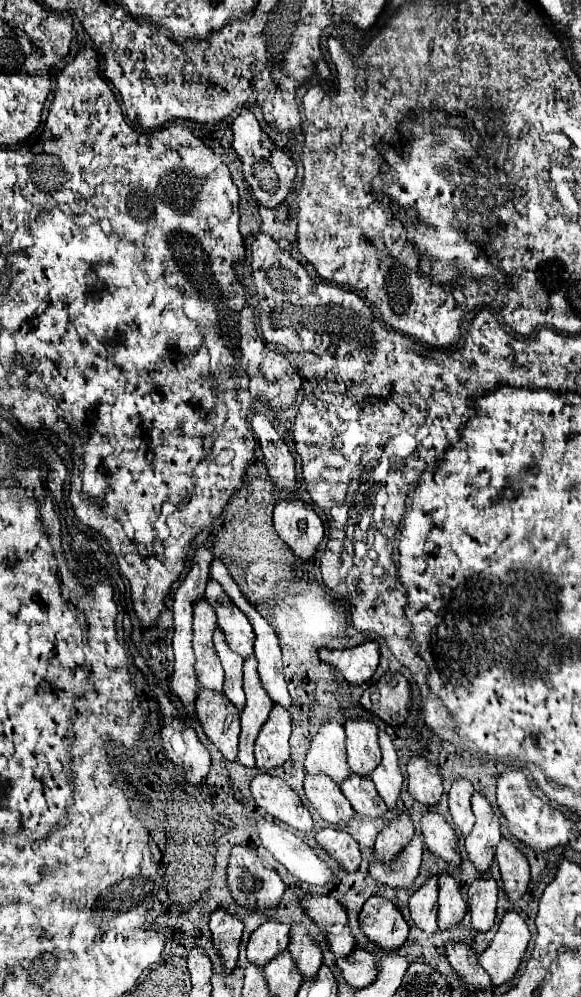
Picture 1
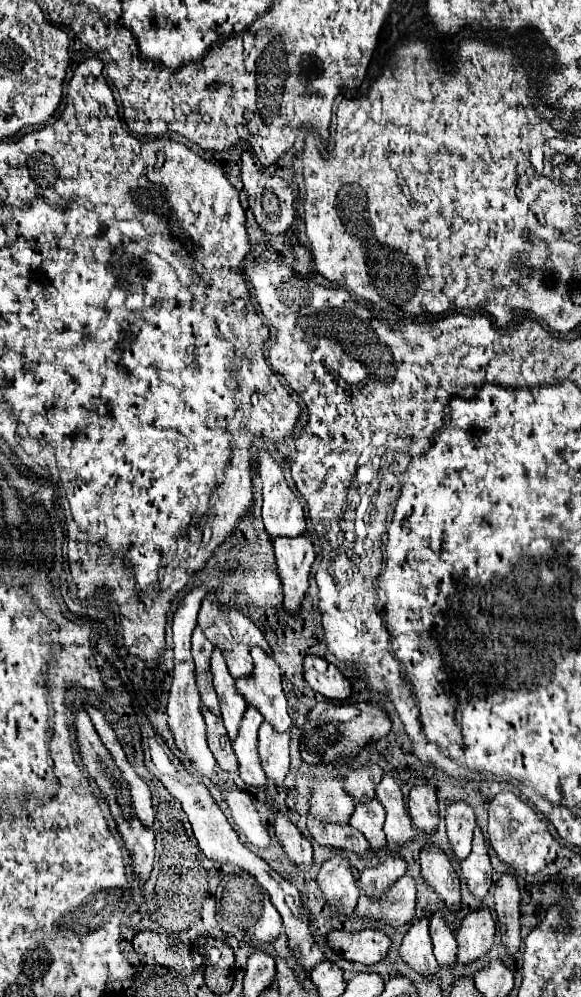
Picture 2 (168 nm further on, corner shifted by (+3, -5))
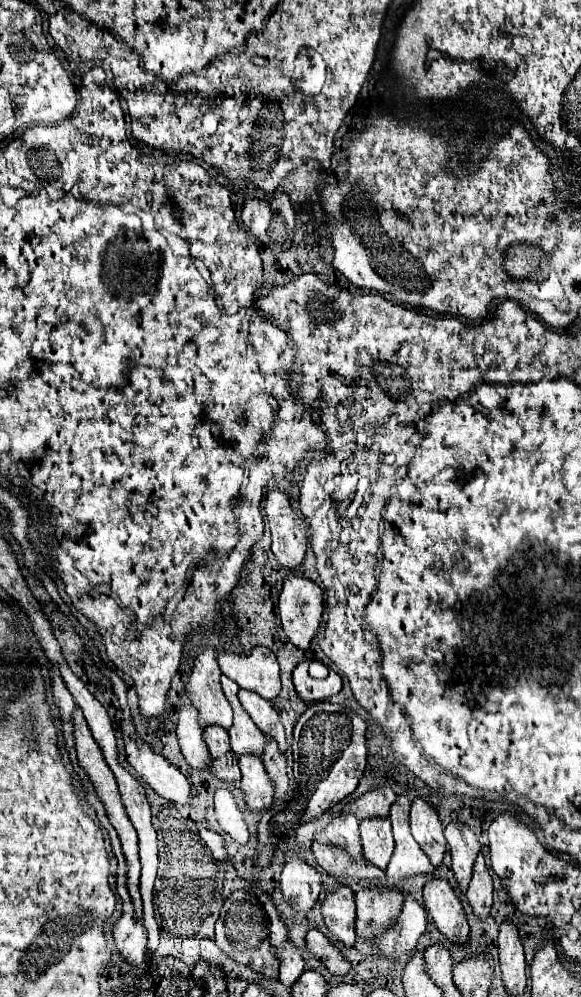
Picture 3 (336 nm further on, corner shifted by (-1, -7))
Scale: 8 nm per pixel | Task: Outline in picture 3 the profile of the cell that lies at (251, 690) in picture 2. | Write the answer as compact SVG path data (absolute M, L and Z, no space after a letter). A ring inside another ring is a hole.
M240 691L238 697L240 697L242 707L248 711L248 715L252 717L252 721L258 725L258 729L260 729L266 737L274 739L274 741L278 743L280 751L286 753L288 747L286 747L284 727L282 727L282 723L278 721L278 713L276 713L274 705L272 705L270 701L266 701L266 699L258 697L254 691Z

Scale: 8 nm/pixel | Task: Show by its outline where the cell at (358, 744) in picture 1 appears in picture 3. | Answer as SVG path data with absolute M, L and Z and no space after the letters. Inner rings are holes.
M378 787L374 791L356 797L352 803L346 803L344 811L356 815L360 821L372 817L388 817L390 803L394 803L394 799L396 795L390 787Z

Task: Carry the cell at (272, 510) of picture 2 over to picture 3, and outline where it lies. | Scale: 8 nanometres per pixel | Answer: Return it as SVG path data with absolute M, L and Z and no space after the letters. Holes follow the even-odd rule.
M272 489L266 497L266 519L272 531L272 553L278 563L286 569L294 569L302 563L308 543L308 525L302 517L298 517L290 501L278 489Z

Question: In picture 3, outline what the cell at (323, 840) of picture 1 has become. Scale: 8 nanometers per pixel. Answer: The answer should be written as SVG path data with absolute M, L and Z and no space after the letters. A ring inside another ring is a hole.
M340 887L332 895L322 895L322 915L328 931L344 945L352 947L356 941L354 921L356 921L356 903L350 887Z

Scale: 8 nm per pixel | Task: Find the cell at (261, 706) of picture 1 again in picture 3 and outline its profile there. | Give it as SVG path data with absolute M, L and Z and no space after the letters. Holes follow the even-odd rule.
M240 755L238 757L242 781L240 789L244 793L246 807L250 811L264 811L272 807L272 781L266 775L266 769L262 765L260 757L254 755Z

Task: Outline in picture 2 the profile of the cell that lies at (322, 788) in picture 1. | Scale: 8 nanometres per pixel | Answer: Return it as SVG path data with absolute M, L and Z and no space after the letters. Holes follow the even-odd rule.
M308 813L308 831L312 839L320 845L330 845L336 849L350 849L356 853L366 853L370 845L366 845L366 837L358 833L358 829L350 825L330 825L330 821L314 821L314 815Z

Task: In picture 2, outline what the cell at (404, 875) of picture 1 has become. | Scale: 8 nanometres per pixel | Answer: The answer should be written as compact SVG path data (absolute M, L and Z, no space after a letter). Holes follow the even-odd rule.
M406 873L402 875L378 901L370 901L366 893L360 891L356 911L362 917L384 919L392 925L402 925L414 919L414 899L416 899L416 881Z

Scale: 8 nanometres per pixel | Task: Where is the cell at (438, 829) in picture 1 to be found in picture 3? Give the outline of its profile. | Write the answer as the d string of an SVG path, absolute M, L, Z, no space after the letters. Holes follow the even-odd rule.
M440 877L428 879L424 887L424 907L428 919L444 937L448 937L458 947L468 943L466 913L446 879Z

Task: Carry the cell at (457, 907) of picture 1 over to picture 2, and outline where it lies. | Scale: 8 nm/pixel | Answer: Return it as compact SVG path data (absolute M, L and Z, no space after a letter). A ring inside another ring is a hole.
M440 909L434 911L434 915L430 919L430 937L432 937L436 961L442 965L454 965L456 953L458 953L456 933L454 933L454 929L450 929L450 925L444 919Z

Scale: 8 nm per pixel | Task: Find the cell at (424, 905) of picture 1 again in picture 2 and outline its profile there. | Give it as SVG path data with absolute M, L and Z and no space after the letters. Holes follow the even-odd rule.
M422 915L418 921L410 925L410 929L404 935L404 941L400 945L400 957L412 965L418 973L428 973L436 975L438 963L432 953L432 941L430 941L430 915Z

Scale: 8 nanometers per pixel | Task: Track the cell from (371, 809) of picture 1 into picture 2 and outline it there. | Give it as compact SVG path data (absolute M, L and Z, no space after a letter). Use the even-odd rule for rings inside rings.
M370 799L368 803L358 803L350 817L350 825L368 839L374 851L386 847L386 835L382 831L384 815L386 811L382 809L382 803L378 799Z

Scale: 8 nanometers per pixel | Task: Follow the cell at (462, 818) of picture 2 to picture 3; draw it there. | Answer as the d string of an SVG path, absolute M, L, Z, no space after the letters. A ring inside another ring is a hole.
M450 823L444 831L446 841L452 853L452 871L458 879L458 887L462 893L468 891L468 883L474 871L474 859L480 853L480 843L474 831L464 823Z

